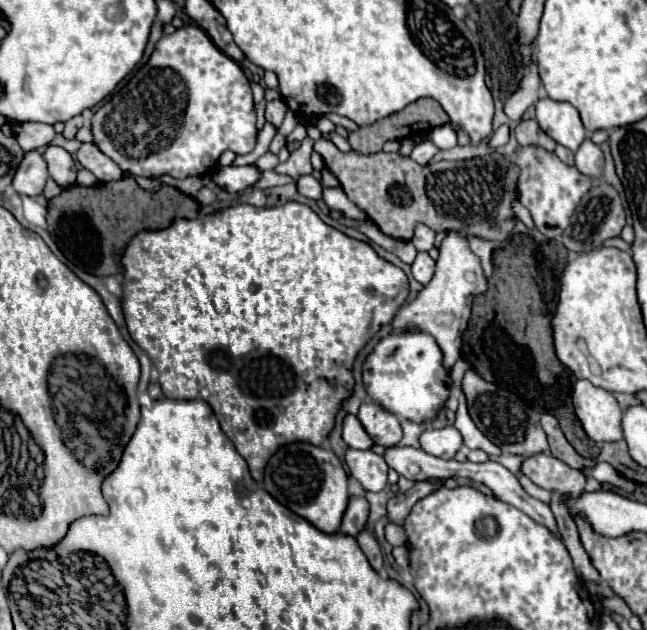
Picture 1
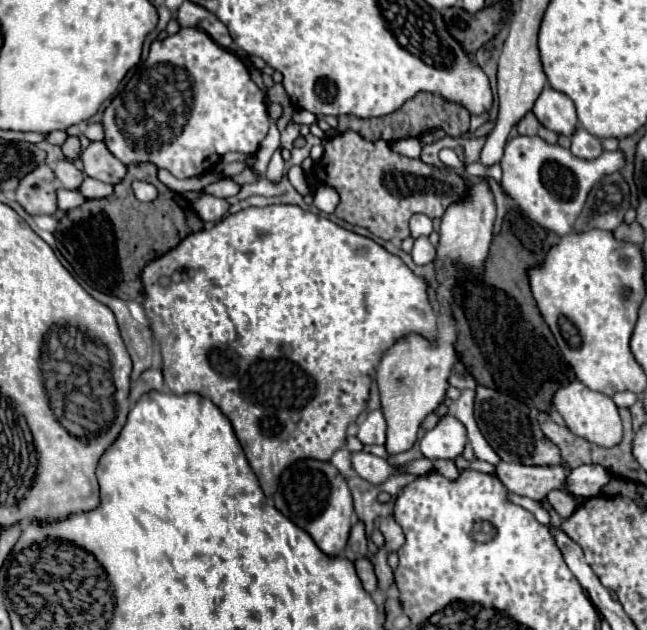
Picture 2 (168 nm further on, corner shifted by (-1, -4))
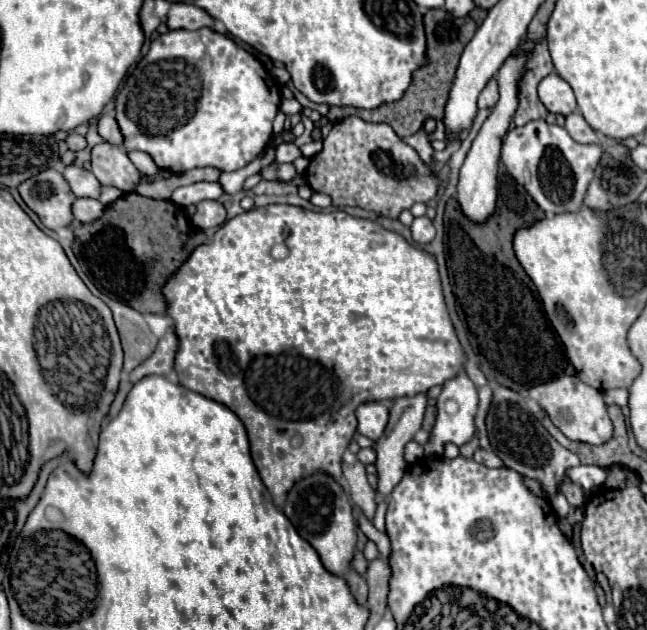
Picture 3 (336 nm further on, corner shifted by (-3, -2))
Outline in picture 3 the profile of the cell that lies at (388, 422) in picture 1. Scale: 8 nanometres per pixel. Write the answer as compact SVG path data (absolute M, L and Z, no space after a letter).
M366 403L356 409L358 433L378 441L388 423L388 405L386 403Z

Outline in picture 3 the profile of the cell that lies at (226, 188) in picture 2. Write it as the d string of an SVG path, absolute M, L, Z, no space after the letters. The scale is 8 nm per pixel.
M192 183L192 185L186 185L186 187L178 187L174 193L172 193L172 201L182 205L182 207L188 207L188 205L196 205L204 199L220 199L224 193L222 185L220 183Z

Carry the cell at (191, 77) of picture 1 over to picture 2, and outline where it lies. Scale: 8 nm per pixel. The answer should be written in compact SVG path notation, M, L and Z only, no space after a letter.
M188 27L176 35L168 35L164 41L156 39L150 45L148 59L134 69L126 87L106 107L102 125L106 147L122 163L150 161L158 169L168 169L178 179L188 179L206 171L206 159L212 159L212 165L214 159L228 151L254 155L268 133L270 117L266 95L252 81L244 61L236 53L220 47L208 33Z

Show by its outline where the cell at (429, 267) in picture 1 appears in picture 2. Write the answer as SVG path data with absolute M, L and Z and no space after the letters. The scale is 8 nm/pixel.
M418 237L418 239L414 239L414 247L412 247L412 259L414 259L414 263L416 265L426 265L426 263L430 263L430 261L434 261L434 257L436 257L436 247L430 243L430 239L428 237Z

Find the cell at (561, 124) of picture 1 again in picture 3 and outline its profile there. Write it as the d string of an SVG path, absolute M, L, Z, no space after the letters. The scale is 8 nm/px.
M556 73L544 77L538 85L538 97L544 107L554 115L570 115L576 111L576 97L572 87Z

